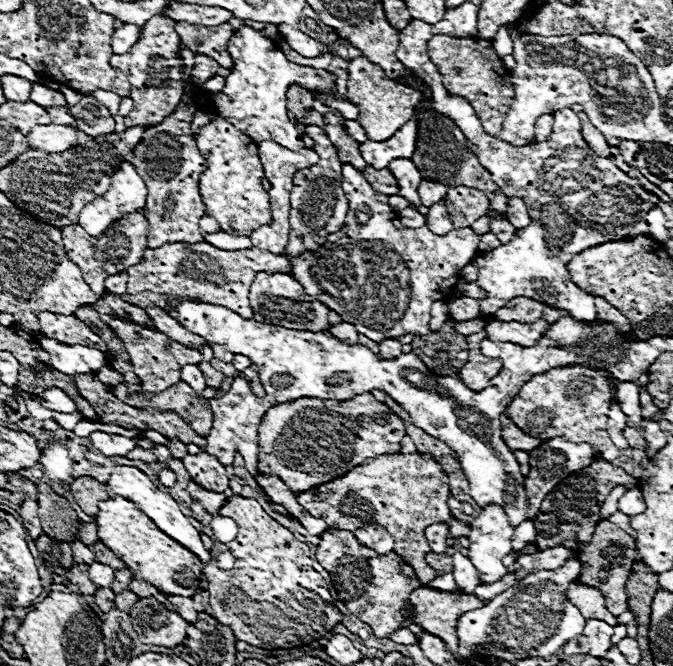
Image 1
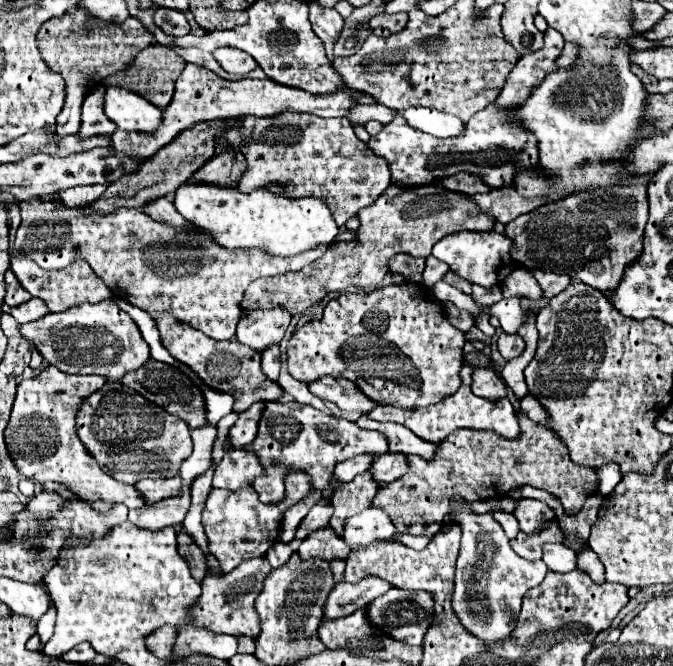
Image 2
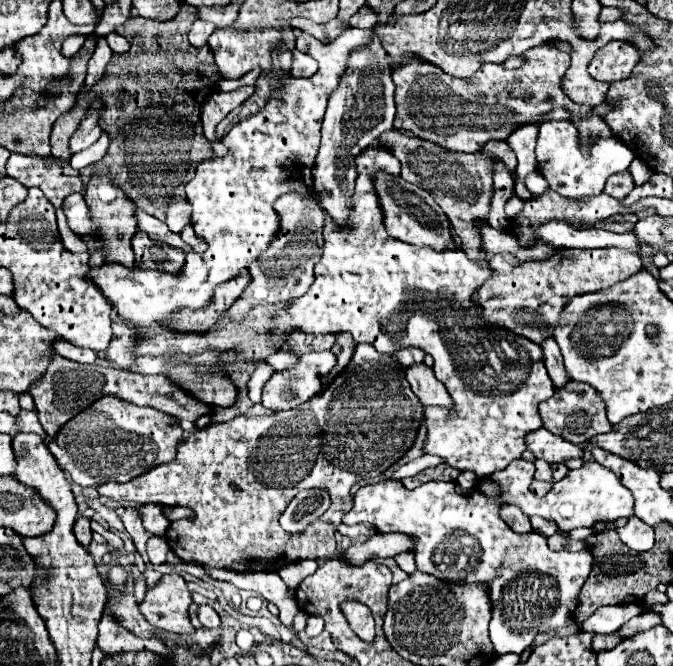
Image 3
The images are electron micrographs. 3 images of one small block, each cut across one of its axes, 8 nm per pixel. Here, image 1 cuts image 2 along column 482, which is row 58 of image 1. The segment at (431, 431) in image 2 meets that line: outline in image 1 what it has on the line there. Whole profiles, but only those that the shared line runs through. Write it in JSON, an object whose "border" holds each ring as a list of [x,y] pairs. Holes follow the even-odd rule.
{"border":[[[468,1],[456,7],[456,10],[448,10],[436,25],[412,20],[400,32],[400,46],[396,56],[400,58],[400,62],[404,62],[404,66],[408,66],[408,70],[428,82],[428,86],[432,88],[432,108],[440,114],[448,114],[456,122],[456,126],[460,126],[468,140],[468,148],[478,156],[480,164],[490,172],[492,180],[500,186],[500,190],[504,190],[504,194],[508,196],[528,198],[528,210],[534,210],[530,212],[532,224],[520,230],[520,234],[516,234],[510,244],[502,244],[490,252],[480,252],[478,256],[474,256],[472,264],[478,268],[476,284],[488,294],[486,298],[478,300],[480,312],[494,314],[498,308],[504,308],[512,298],[526,296],[536,298],[554,308],[562,308],[576,320],[594,322],[598,318],[594,298],[584,294],[570,280],[564,262],[570,262],[574,254],[586,250],[588,246],[636,238],[640,234],[650,236],[648,224],[644,220],[634,220],[634,214],[642,212],[644,206],[644,200],[636,194],[638,184],[634,178],[616,168],[610,158],[602,158],[590,150],[590,146],[582,138],[580,118],[572,108],[556,112],[552,138],[548,142],[534,142],[532,146],[514,148],[504,142],[498,142],[482,130],[482,124],[472,106],[468,106],[464,98],[450,96],[444,90],[440,74],[428,58],[428,40],[436,34],[446,34],[452,38],[475,37],[478,34],[476,16],[478,6]],[[568,148],[578,148],[574,150],[578,152],[578,156],[570,156]],[[582,180],[598,180],[598,184],[588,182],[580,188]],[[562,198],[568,198],[568,210],[558,204],[558,200]]]}

